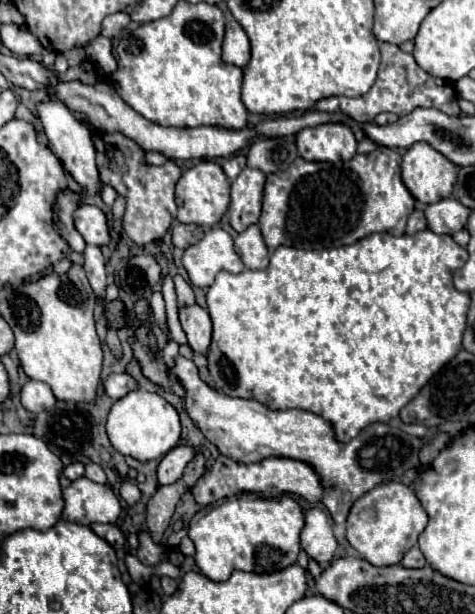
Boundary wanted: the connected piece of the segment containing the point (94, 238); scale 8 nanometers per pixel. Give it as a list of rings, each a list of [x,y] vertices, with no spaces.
[[[82,204],[74,214],[76,230],[84,236],[86,244],[108,246],[110,244],[110,228],[106,214],[98,206]]]

